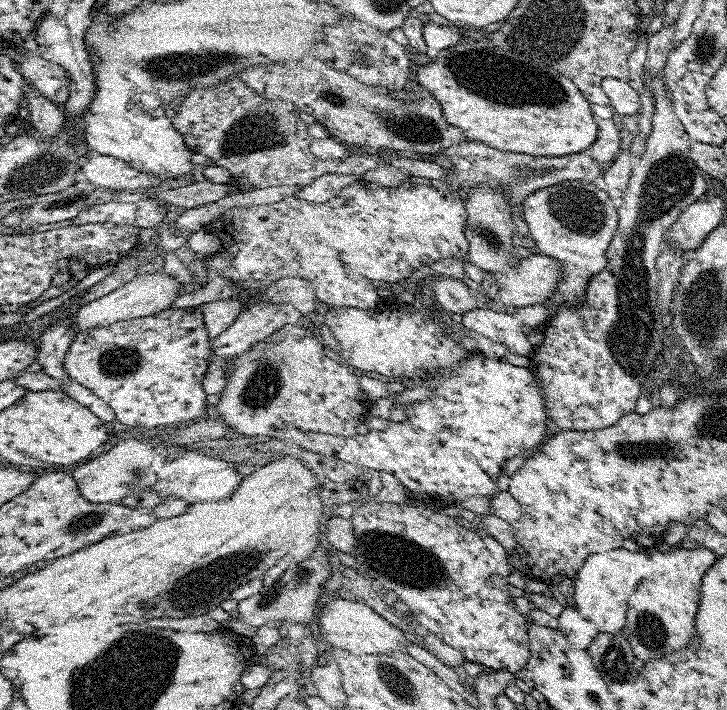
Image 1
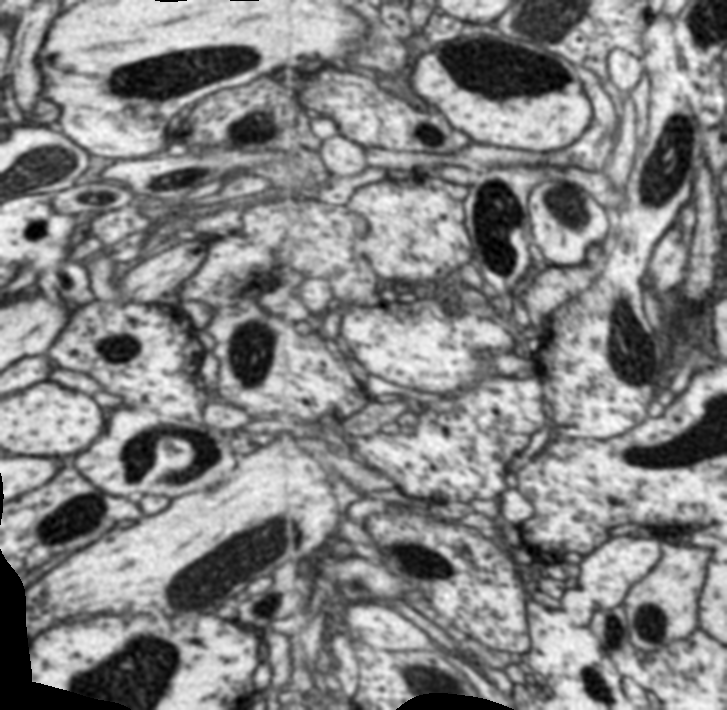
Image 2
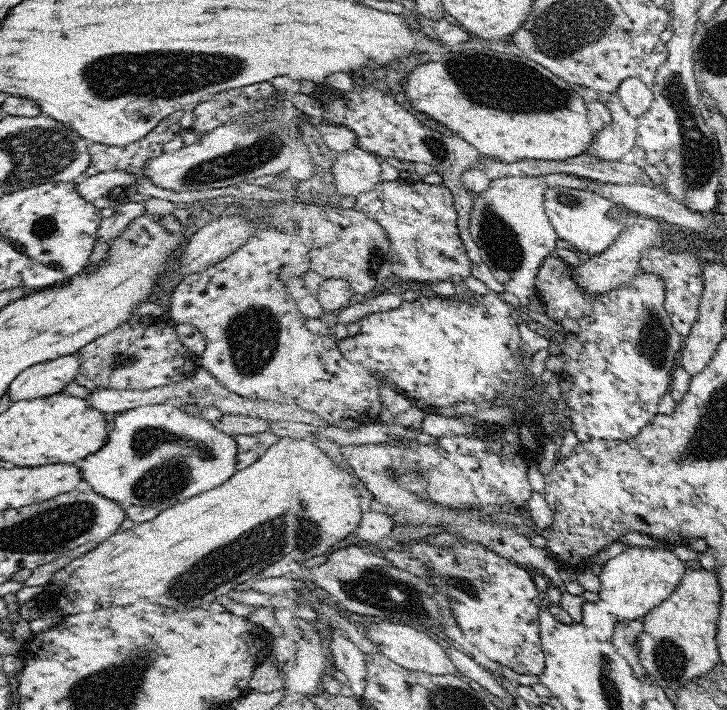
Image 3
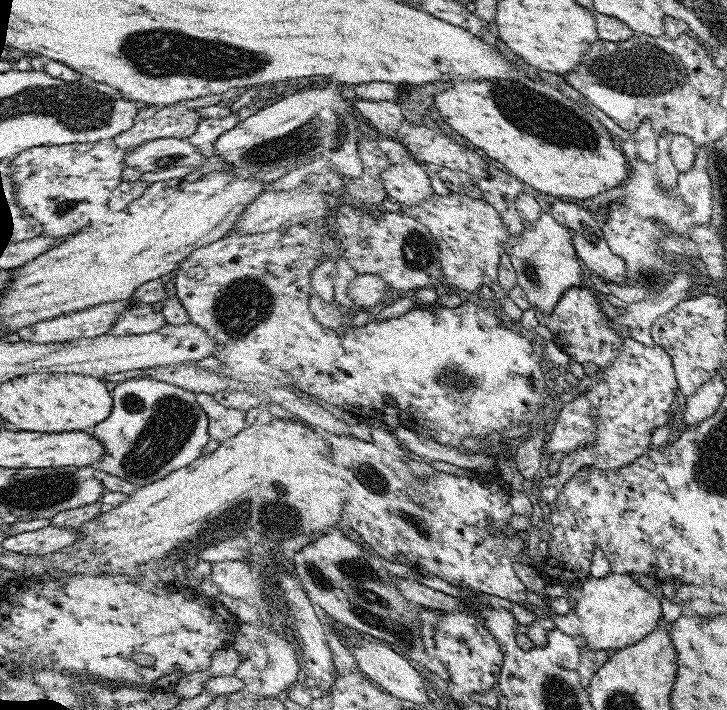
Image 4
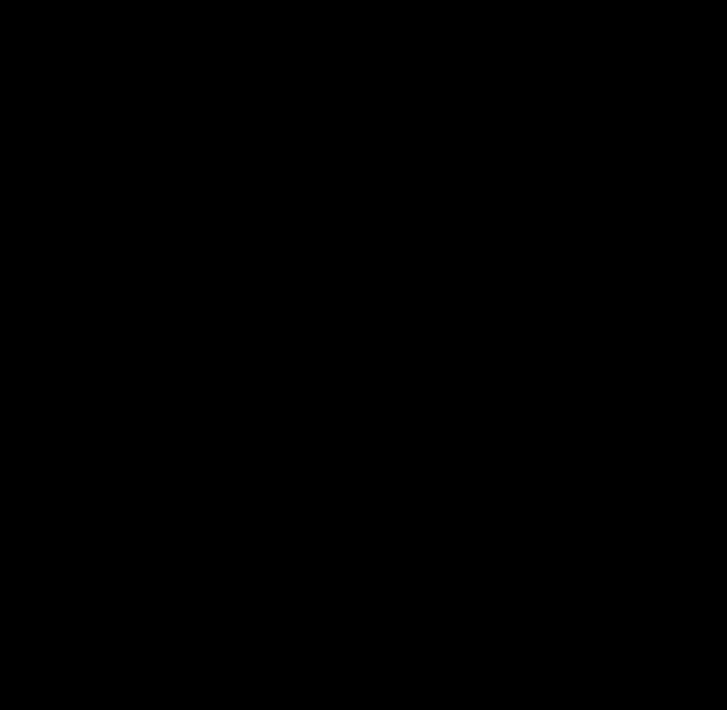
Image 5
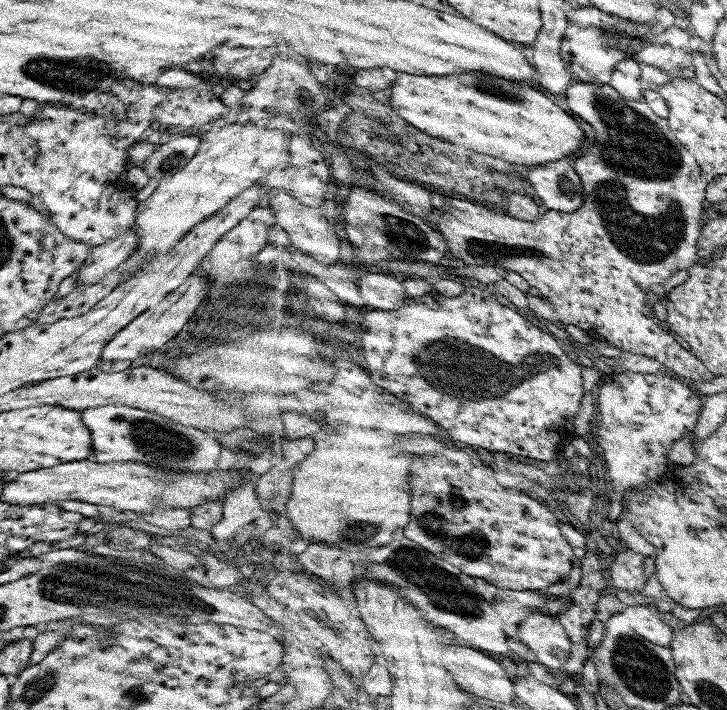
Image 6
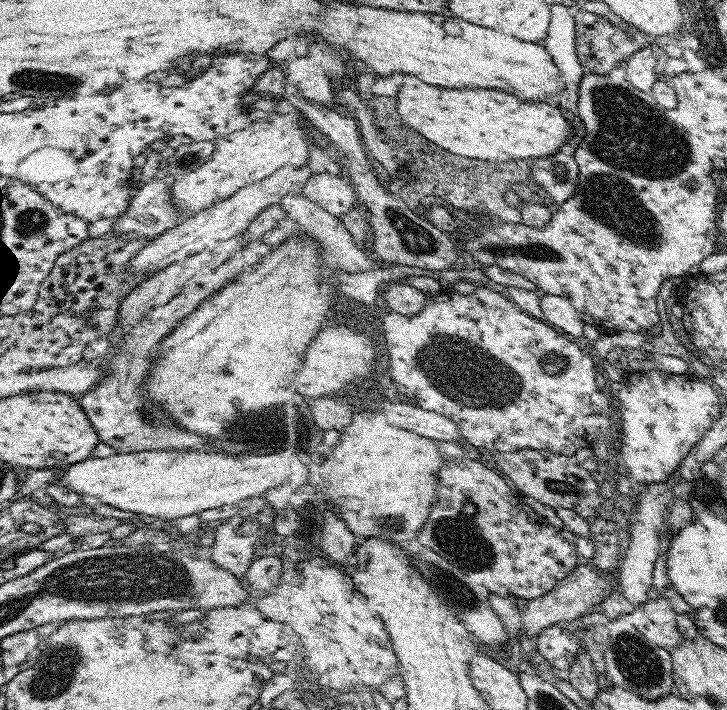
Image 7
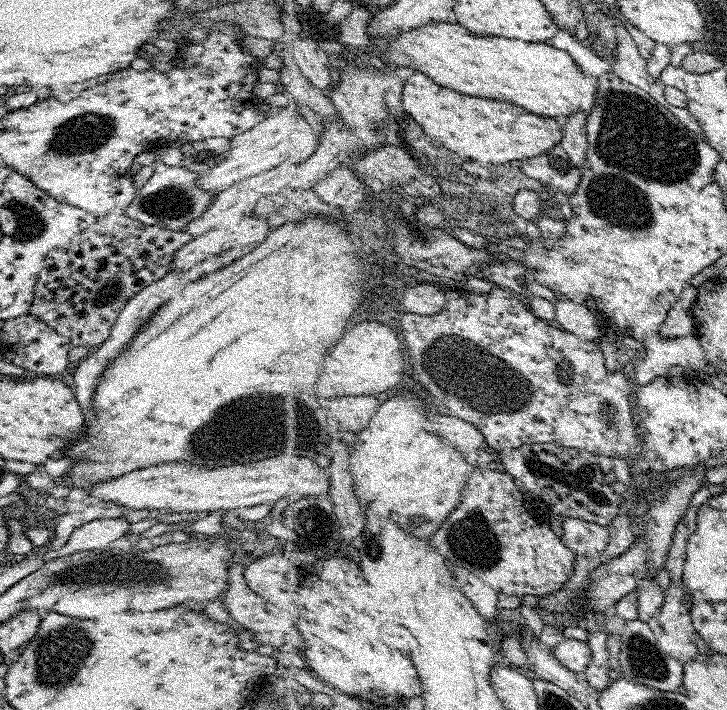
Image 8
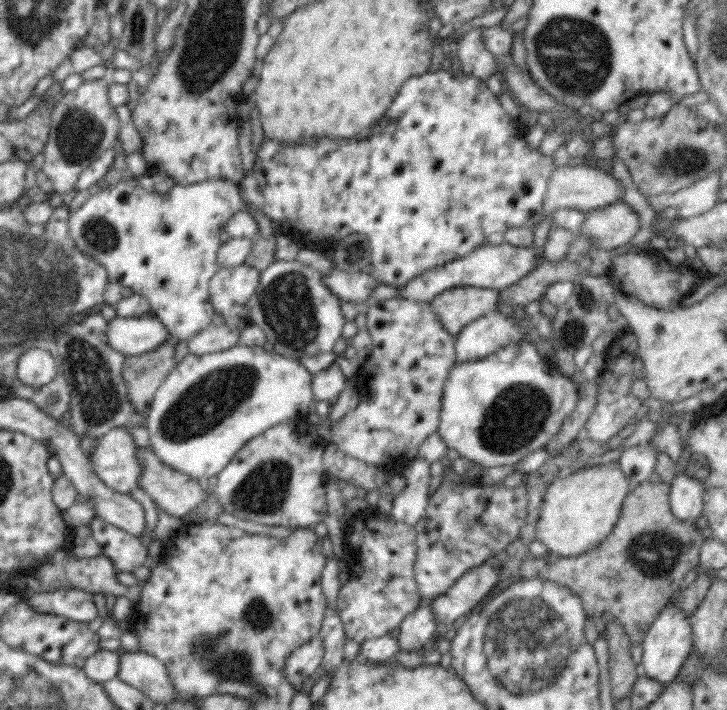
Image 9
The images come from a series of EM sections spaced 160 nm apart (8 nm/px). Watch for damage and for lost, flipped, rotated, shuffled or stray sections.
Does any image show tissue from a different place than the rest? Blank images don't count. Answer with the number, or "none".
9

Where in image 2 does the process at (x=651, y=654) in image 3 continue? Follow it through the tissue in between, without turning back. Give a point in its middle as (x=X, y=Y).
(x=662, y=608)

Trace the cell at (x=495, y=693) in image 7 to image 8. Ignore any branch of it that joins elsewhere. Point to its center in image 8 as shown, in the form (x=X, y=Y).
(x=514, y=686)

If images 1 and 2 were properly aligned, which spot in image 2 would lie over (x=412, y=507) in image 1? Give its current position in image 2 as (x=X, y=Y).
(x=400, y=502)

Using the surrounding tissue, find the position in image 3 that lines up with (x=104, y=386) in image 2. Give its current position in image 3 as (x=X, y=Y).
(x=108, y=397)

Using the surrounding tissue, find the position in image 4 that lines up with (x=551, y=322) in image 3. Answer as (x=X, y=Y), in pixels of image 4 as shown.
(x=558, y=350)

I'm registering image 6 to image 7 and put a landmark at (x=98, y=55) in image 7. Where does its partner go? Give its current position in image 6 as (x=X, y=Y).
(x=93, y=44)

